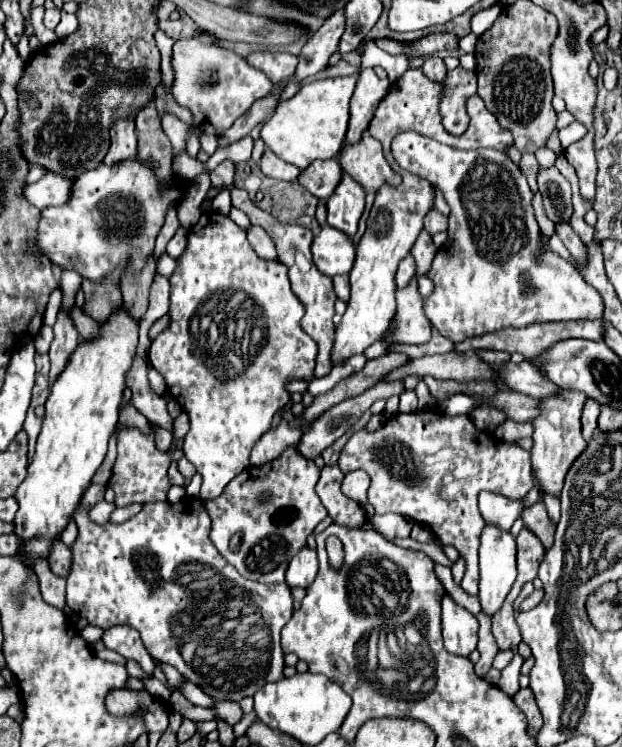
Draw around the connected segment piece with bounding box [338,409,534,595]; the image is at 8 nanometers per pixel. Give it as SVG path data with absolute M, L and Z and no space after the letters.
M422 409L408 415L396 413L382 425L382 429L374 433L368 433L366 429L354 433L340 453L338 467L342 469L342 473L364 469L372 477L368 501L374 505L378 515L398 513L416 523L428 523L442 545L452 545L466 561L466 575L460 587L472 595L478 593L478 545L484 527L484 519L478 511L478 493L486 489L516 500L524 497L534 487L534 481L530 477L532 465L528 451L498 441L488 431L476 429L468 415L446 417L436 409Z

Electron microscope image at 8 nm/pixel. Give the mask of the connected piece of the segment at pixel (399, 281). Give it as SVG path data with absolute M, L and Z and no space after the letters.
M406 255L400 265L398 265L398 273L396 273L396 285L398 287L406 287L408 281L414 277L416 273L416 265L414 265L414 259L410 255Z

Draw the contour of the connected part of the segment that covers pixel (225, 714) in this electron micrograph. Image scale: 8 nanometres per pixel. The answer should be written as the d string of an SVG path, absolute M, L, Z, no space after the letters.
M218 701L216 703L216 717L222 717L224 721L228 721L230 725L238 723L240 717L242 717L242 711L240 711L240 705L238 703L224 703L224 701Z

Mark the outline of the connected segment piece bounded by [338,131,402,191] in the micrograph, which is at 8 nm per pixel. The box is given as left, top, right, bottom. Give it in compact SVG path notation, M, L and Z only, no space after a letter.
M368 131L356 145L344 145L338 153L338 163L344 173L356 179L366 191L378 191L384 183L400 185L396 175L382 155L382 145Z

